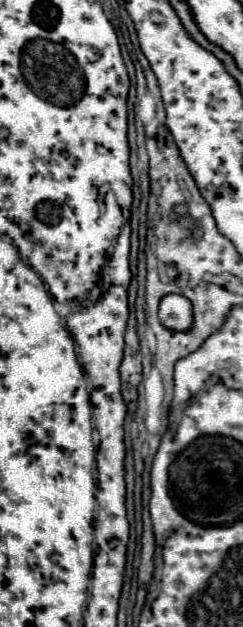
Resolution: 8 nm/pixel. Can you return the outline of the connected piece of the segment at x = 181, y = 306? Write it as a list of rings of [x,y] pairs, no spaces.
[[[167,294],[159,304],[159,320],[169,330],[187,332],[191,320],[186,320],[186,313],[190,311],[192,311],[192,304],[185,296]]]

